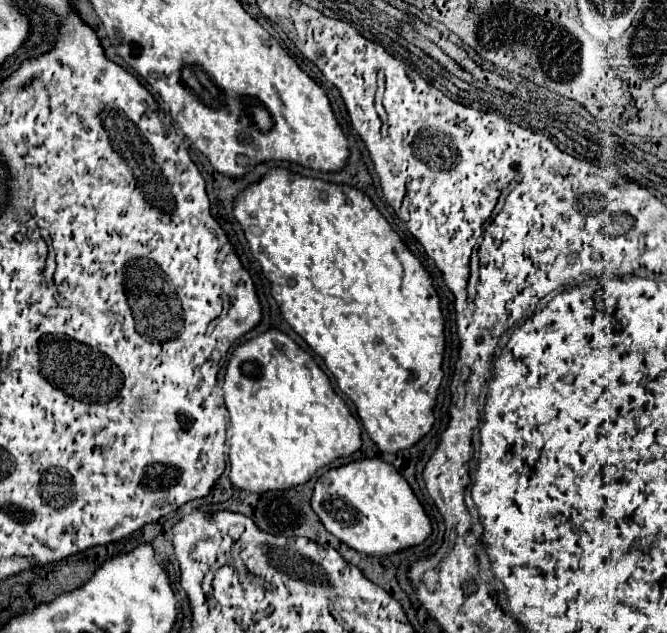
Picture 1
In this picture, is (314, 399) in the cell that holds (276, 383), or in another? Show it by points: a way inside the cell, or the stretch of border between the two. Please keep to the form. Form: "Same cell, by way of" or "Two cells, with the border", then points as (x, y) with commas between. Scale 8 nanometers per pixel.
Same cell, by way of (295, 397)

